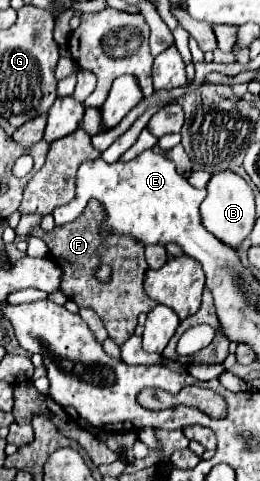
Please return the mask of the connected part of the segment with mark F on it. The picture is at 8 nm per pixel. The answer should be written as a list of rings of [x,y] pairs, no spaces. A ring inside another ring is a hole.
[[[89,201],[85,211],[71,223],[55,227],[53,231],[43,231],[39,225],[35,225],[29,235],[39,237],[49,247],[49,257],[61,267],[61,285],[59,291],[75,301],[79,307],[93,309],[105,323],[105,329],[109,337],[121,345],[125,343],[135,327],[139,313],[149,313],[157,303],[147,297],[143,291],[143,277],[147,271],[143,249],[145,245],[139,245],[135,237],[107,233],[103,235],[103,223],[105,223],[105,209],[99,205],[99,201]],[[107,263],[113,269],[113,279],[109,283],[95,281],[95,269]]]

